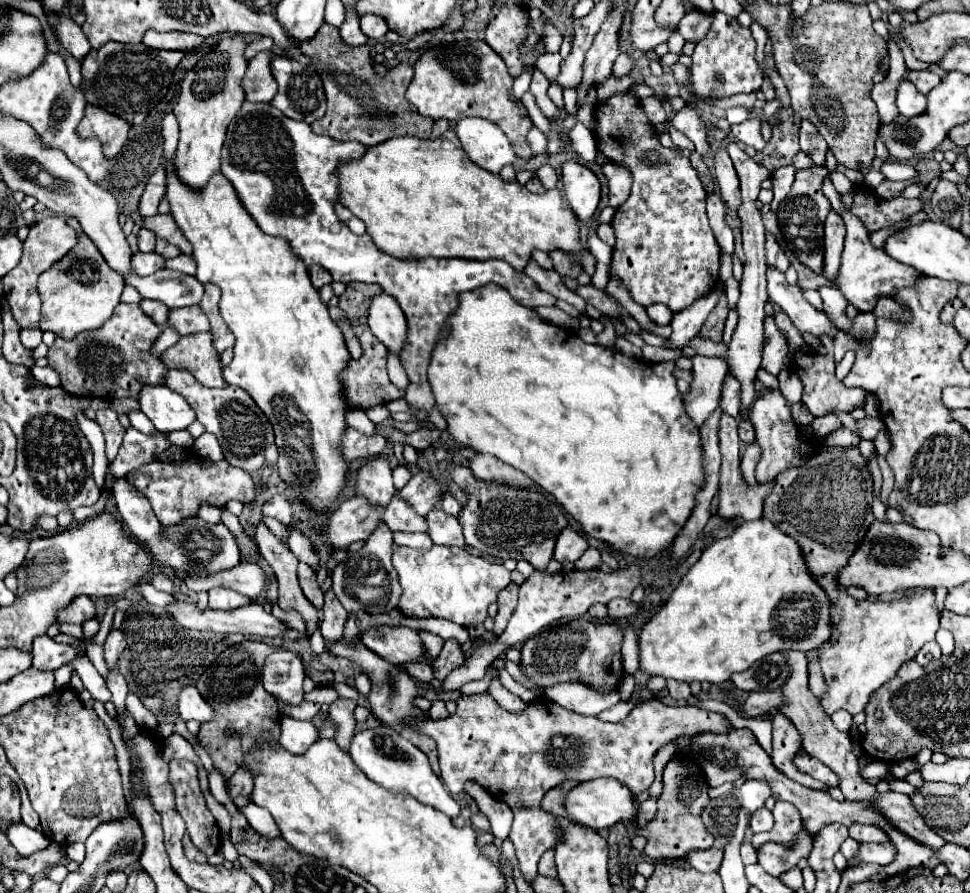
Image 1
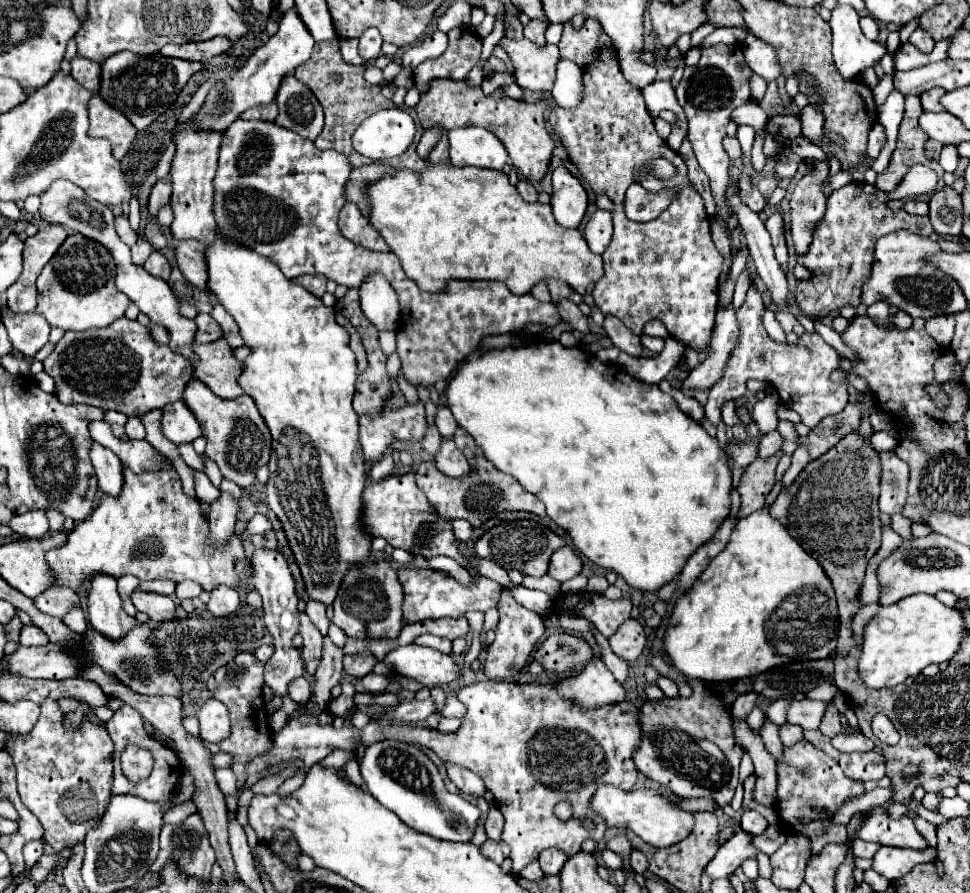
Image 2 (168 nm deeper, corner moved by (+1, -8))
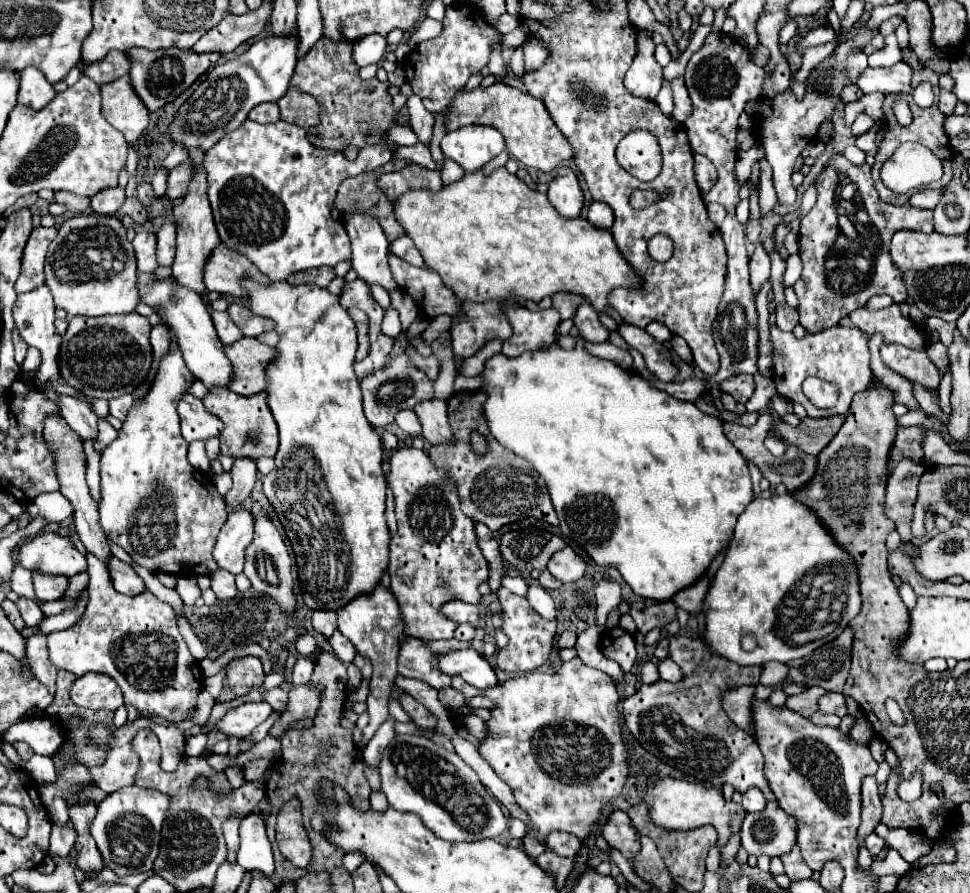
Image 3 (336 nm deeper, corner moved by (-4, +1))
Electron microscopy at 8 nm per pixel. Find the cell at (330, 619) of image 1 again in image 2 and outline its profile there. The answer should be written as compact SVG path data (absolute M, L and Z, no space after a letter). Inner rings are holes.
M326 635L324 645L322 645L322 659L314 675L316 679L314 693L312 693L312 699L306 703L306 709L310 713L318 715L322 709L326 709L326 701L330 697L332 687L342 681L342 657L344 657L342 647L334 645L330 637Z

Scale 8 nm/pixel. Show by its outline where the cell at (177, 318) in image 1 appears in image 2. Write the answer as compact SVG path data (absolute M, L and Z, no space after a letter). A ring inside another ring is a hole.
M198 313L194 317L194 323L196 323L196 335L194 335L194 343L212 343L216 339L220 339L220 327L218 323L206 315L206 313Z

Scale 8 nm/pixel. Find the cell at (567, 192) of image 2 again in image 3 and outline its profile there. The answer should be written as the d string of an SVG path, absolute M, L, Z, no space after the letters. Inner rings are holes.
M563 166L557 176L549 182L549 202L555 206L555 210L565 216L573 218L581 214L583 208L583 192L579 188L577 176L573 174L571 168Z

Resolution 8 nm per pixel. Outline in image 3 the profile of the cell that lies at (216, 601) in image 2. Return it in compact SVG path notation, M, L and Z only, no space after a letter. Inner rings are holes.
M215 570L211 576L211 588L217 594L219 600L229 600L237 594L235 586L235 576L229 574L227 570Z

